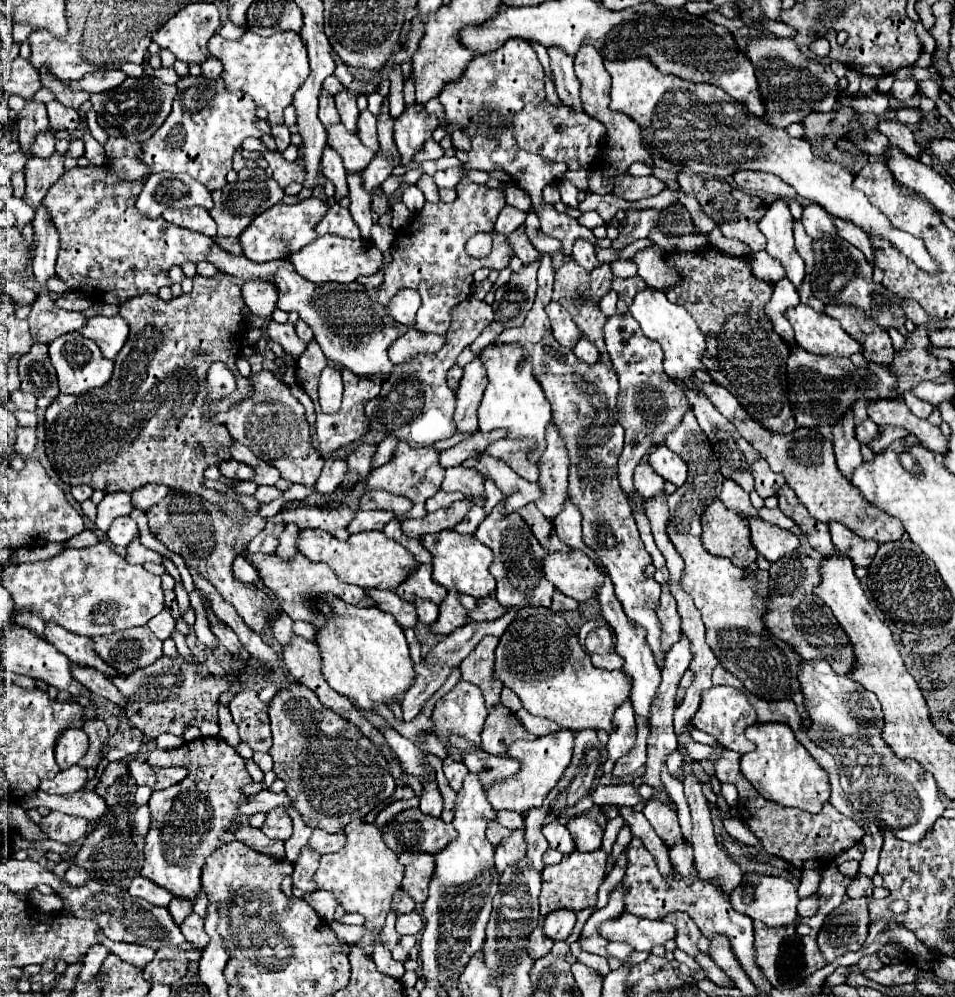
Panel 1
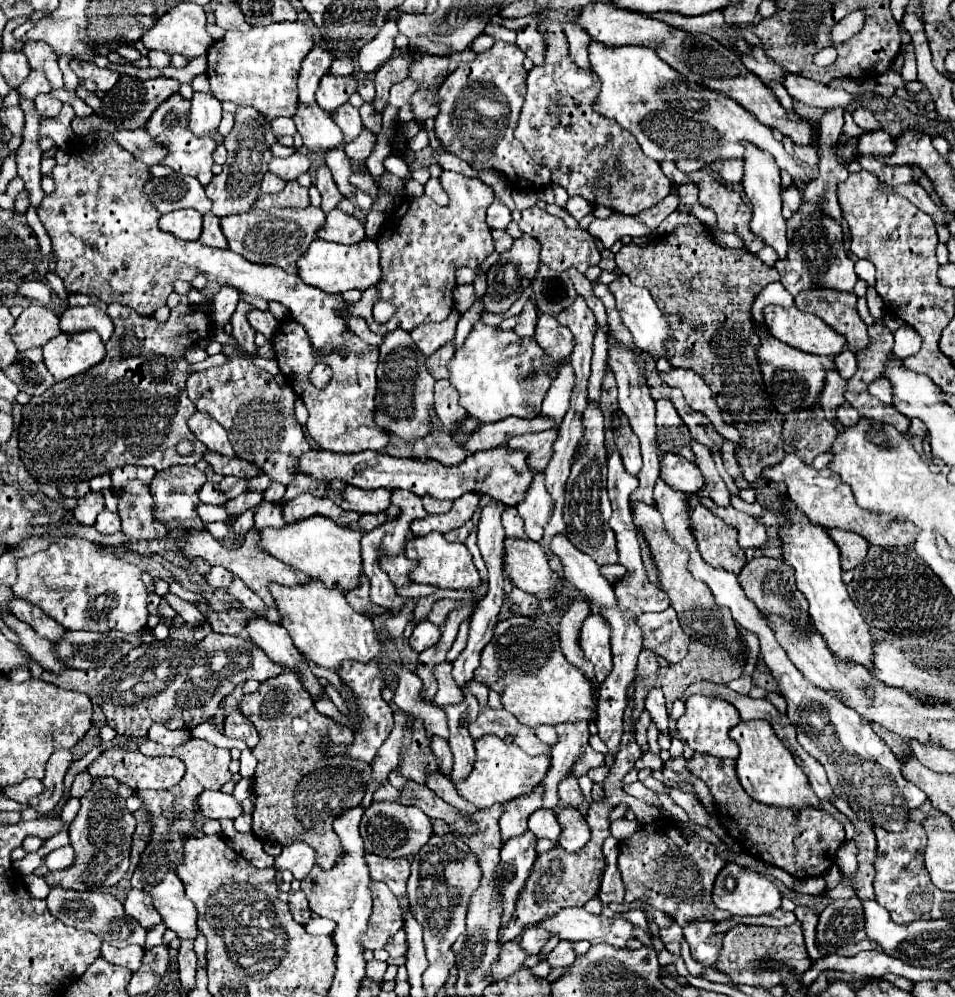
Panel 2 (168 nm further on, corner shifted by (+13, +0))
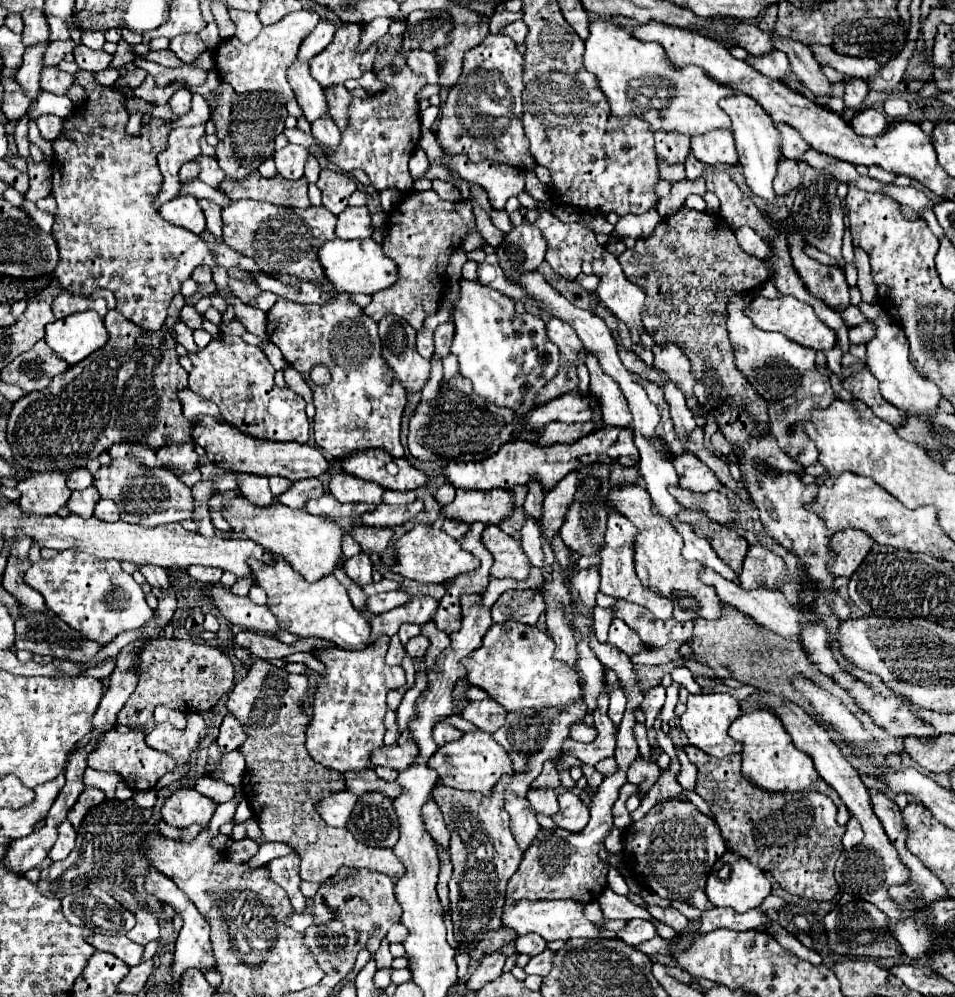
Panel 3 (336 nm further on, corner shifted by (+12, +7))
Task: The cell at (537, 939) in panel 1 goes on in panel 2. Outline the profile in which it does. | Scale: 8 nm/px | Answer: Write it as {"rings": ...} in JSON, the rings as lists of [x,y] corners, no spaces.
{"rings":[[[517,941],[503,943],[499,959],[493,965],[493,979],[501,981],[501,979],[513,975],[515,971],[521,969],[521,965],[523,965],[525,959],[527,959],[527,955],[525,955],[525,951],[521,951],[521,945]]]}

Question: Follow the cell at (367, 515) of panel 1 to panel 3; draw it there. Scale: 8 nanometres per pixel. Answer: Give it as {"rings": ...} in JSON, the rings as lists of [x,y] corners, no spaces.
{"rings":[[[416,500],[412,504],[404,504],[404,506],[390,506],[390,504],[380,504],[374,512],[362,514],[362,524],[366,526],[376,526],[376,528],[394,528],[398,524],[408,522],[410,518],[414,518],[418,512],[424,510],[424,502]]]}

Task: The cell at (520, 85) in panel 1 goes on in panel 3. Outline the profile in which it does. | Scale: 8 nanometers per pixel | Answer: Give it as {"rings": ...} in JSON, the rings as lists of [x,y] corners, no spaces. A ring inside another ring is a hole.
{"rings":[[[490,34],[482,40],[480,46],[464,54],[462,74],[458,78],[458,84],[450,88],[448,100],[438,120],[438,142],[448,154],[464,154],[472,162],[504,162],[522,170],[532,170],[536,166],[534,158],[528,152],[528,140],[522,130],[522,64],[522,54],[516,50],[512,38],[504,34]],[[474,86],[480,94],[478,108],[472,102]],[[474,116],[482,116],[482,122],[474,122]]]}

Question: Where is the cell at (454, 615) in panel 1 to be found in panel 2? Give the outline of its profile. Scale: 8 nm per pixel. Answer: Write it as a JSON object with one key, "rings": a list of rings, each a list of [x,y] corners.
{"rings":[[[425,619],[425,621],[417,623],[417,627],[413,629],[413,635],[411,635],[409,643],[411,643],[411,647],[413,647],[415,651],[421,653],[421,651],[425,651],[427,647],[435,645],[439,637],[441,637],[441,629],[439,629],[435,623],[429,623],[429,621]]]}

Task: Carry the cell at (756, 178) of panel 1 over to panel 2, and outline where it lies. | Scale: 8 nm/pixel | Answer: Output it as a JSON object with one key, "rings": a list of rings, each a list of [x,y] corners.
{"rings":[[[717,161],[711,165],[711,169],[727,183],[735,185],[735,183],[741,183],[743,179],[743,161]]]}

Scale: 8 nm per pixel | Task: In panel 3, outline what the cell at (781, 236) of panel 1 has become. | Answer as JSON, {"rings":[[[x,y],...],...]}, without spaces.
{"rings":[[[734,92],[734,96],[724,98],[722,110],[732,120],[732,134],[734,134],[734,142],[736,142],[736,152],[738,152],[738,160],[740,160],[740,166],[744,170],[748,186],[752,188],[752,192],[756,196],[764,198],[766,202],[774,202],[776,194],[772,188],[772,180],[776,176],[776,166],[778,166],[778,160],[782,156],[780,146],[778,146],[780,132],[776,130],[772,118],[764,112],[764,108],[758,106],[750,96],[746,96],[742,92]]]}

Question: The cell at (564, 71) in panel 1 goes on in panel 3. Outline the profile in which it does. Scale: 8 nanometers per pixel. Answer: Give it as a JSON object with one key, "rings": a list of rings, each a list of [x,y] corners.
{"rings":[[[516,20],[504,28],[504,34],[508,34],[516,44],[524,44],[524,38],[528,34],[528,26],[522,20]]]}

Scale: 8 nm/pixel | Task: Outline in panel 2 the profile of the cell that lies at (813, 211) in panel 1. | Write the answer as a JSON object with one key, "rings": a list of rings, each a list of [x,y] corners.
{"rings":[[[795,187],[785,189],[781,195],[783,195],[783,219],[789,221],[789,217],[795,215],[801,209],[803,199],[801,199],[801,193]]]}

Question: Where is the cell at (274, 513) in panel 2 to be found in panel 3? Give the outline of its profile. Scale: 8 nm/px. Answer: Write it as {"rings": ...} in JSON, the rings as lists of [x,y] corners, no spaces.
{"rings":[[[234,474],[238,488],[242,496],[246,496],[252,504],[260,506],[270,506],[274,502],[274,496],[268,488],[268,478],[266,476],[246,476],[246,474]]]}

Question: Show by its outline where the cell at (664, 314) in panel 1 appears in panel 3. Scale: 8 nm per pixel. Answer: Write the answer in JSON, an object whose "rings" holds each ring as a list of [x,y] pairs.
{"rings":[[[608,250],[602,252],[600,260],[592,262],[594,276],[600,278],[594,294],[596,298],[618,318],[622,320],[628,330],[632,342],[640,342],[640,334],[644,330],[640,310],[644,304],[644,290],[634,286],[630,280],[626,280],[618,260]]]}

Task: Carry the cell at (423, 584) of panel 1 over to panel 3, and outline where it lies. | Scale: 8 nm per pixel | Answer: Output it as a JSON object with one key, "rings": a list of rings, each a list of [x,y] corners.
{"rings":[[[356,524],[352,526],[350,536],[360,544],[362,552],[372,554],[372,556],[382,556],[394,532],[390,528],[366,528],[364,524]]]}

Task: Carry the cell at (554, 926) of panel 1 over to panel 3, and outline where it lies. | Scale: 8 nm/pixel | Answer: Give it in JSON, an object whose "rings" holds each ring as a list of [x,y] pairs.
{"rings":[[[524,934],[516,940],[516,952],[518,954],[528,954],[528,956],[538,956],[540,952],[544,952],[546,948],[546,940],[542,940],[542,936],[534,936],[534,934]]]}

